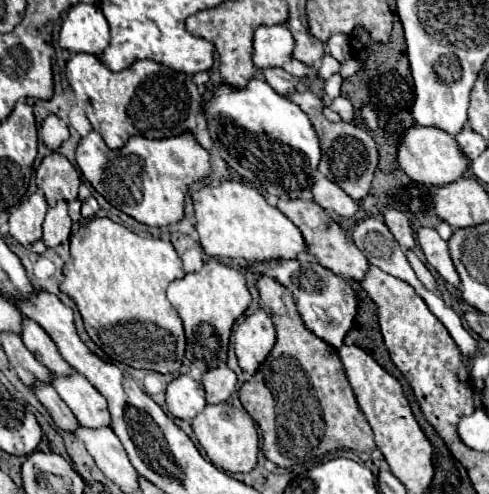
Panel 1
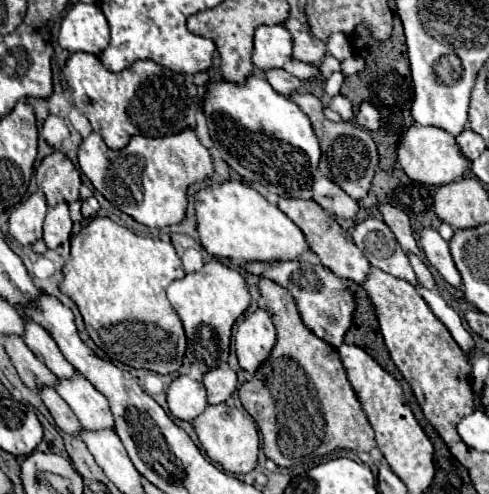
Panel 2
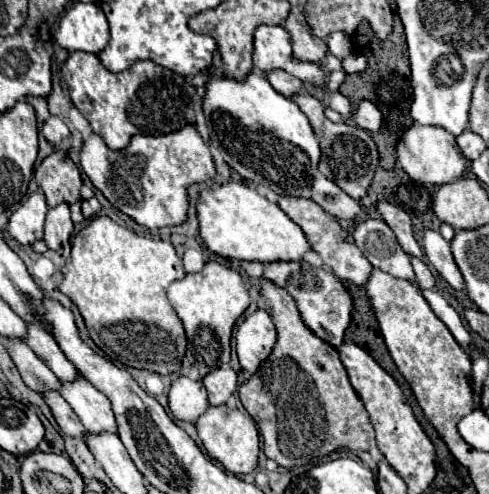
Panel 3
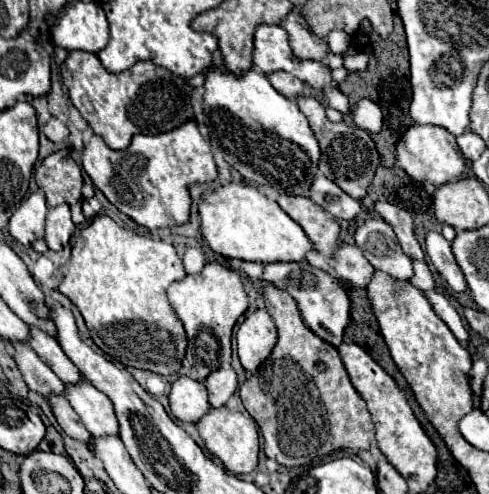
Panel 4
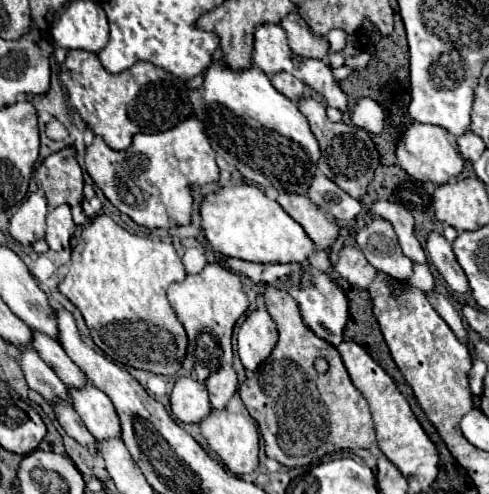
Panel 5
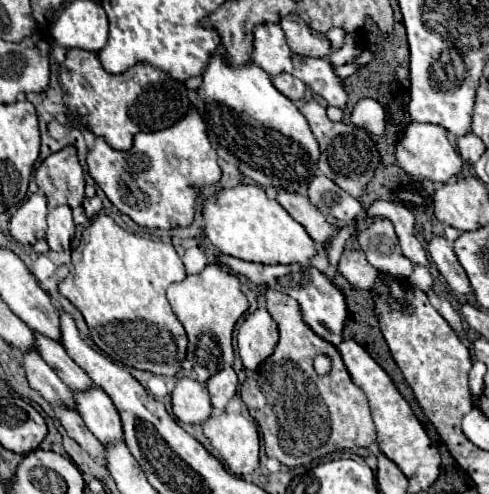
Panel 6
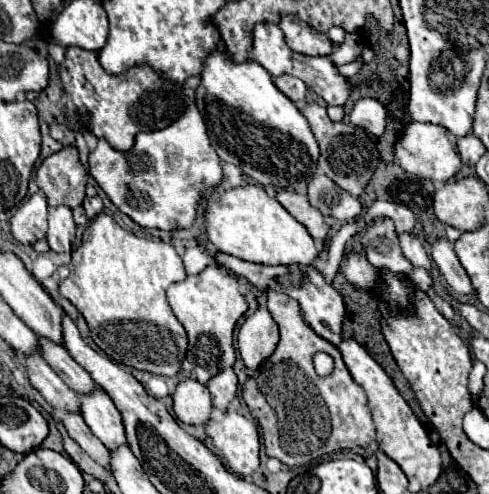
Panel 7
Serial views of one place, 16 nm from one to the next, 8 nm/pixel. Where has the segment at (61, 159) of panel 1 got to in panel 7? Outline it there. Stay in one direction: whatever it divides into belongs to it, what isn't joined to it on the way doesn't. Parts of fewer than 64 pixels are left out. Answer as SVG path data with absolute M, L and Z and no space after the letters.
M66 146L62 148L60 152L48 156L42 166L36 170L36 184L40 186L40 190L46 194L48 198L48 204L50 206L68 206L68 208L78 208L82 206L84 198L86 198L86 184L88 184L88 170L80 164L80 158L78 158L78 150L72 148L72 146Z

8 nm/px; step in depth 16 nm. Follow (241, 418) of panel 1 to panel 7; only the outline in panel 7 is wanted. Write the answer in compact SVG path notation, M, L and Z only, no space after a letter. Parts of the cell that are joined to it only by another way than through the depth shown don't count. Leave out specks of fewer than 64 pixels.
M218 412L206 422L206 432L234 474L252 476L258 470L260 436L254 422L236 412Z

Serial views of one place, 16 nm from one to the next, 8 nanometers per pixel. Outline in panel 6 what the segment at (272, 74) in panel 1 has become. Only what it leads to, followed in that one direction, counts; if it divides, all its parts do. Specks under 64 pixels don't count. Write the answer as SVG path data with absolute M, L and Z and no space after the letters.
M290 74L274 76L272 82L274 82L276 88L278 88L280 92L284 92L292 102L300 102L300 100L304 100L304 96L306 96L306 84L304 84L302 80L298 80L298 78L290 76Z

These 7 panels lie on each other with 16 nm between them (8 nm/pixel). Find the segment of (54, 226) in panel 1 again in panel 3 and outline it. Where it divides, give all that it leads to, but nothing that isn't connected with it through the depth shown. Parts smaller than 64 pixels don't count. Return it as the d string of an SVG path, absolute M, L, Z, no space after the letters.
M58 204L56 208L48 210L46 226L44 226L44 242L50 250L60 250L70 242L74 232L74 224L70 220L68 204Z

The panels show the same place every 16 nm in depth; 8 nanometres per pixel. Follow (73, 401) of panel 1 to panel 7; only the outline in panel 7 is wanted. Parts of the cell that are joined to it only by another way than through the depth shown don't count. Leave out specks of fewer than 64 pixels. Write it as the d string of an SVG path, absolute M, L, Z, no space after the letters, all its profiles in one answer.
M98 390L92 394L80 394L80 400L82 400L82 418L94 436L98 436L106 446L108 444L128 446L128 440L124 436L124 420L106 392Z

